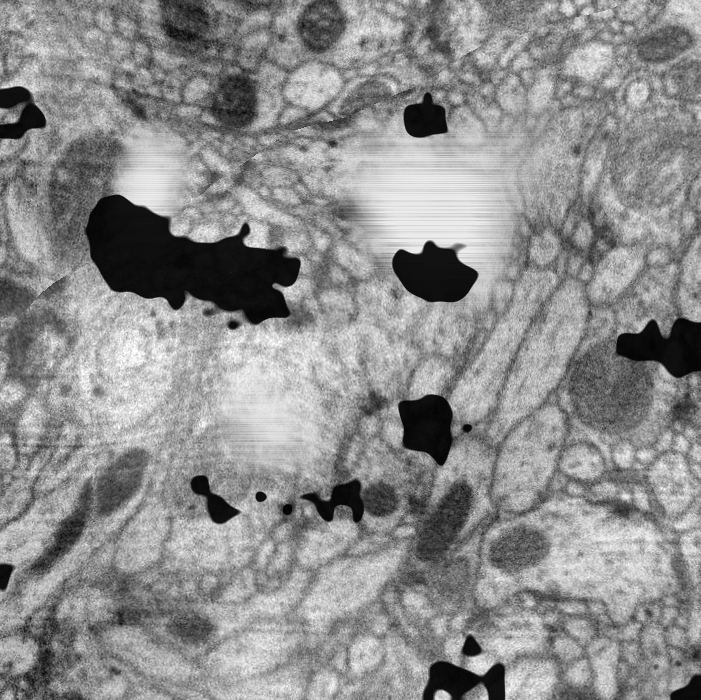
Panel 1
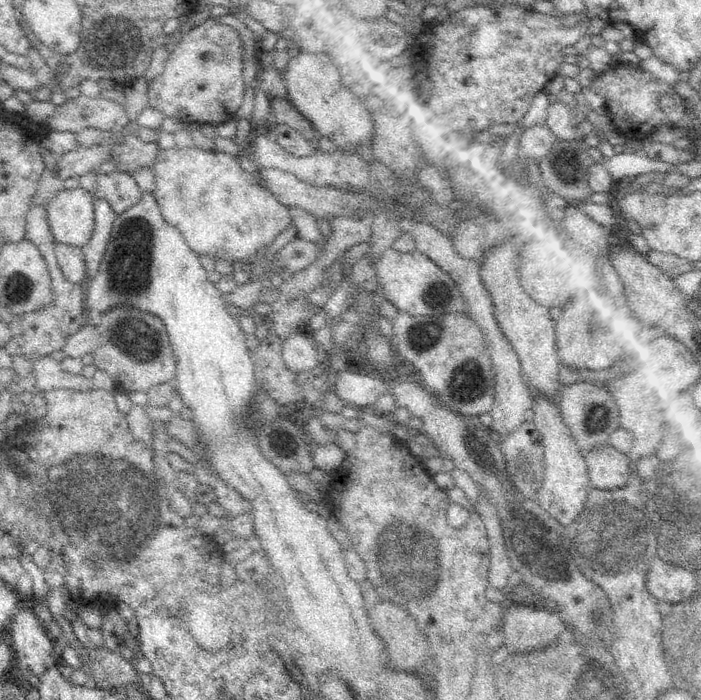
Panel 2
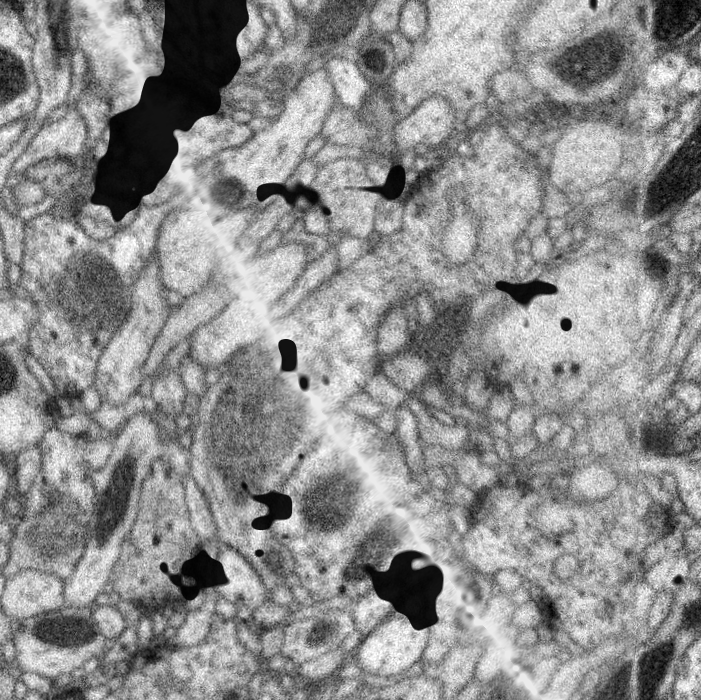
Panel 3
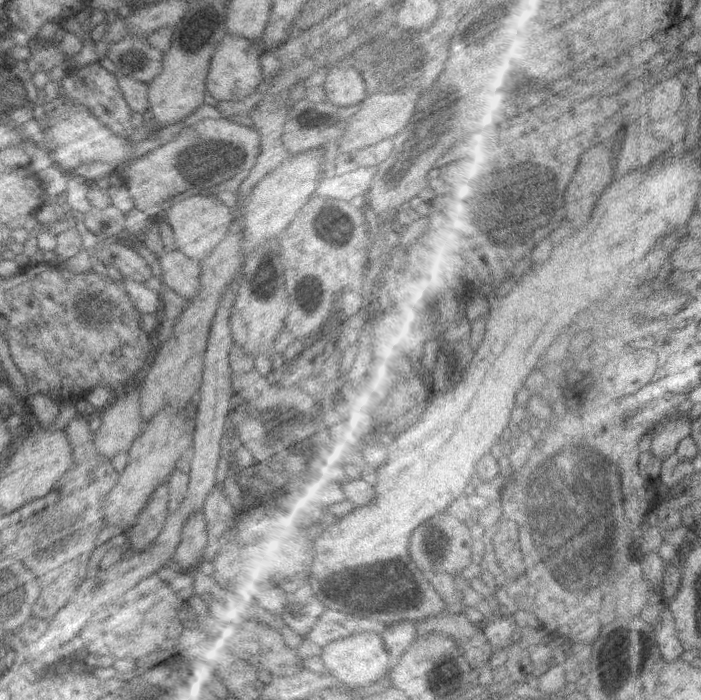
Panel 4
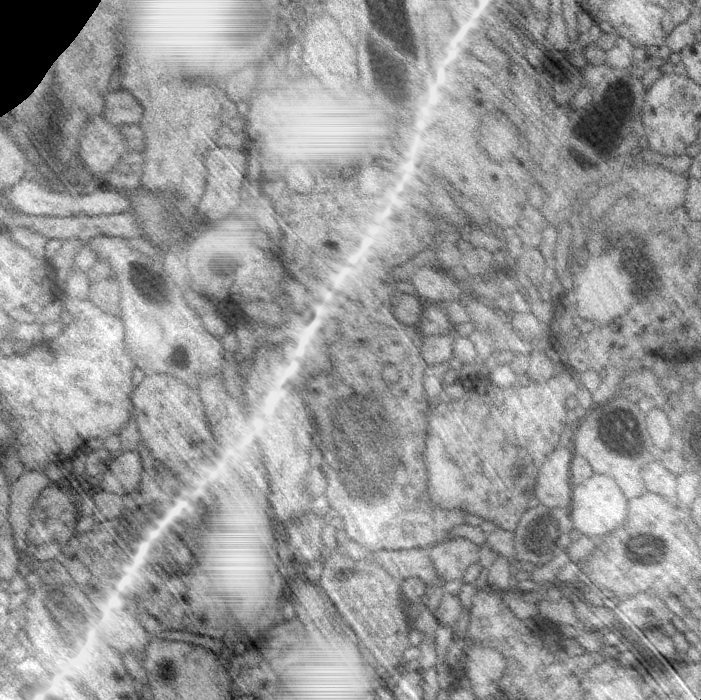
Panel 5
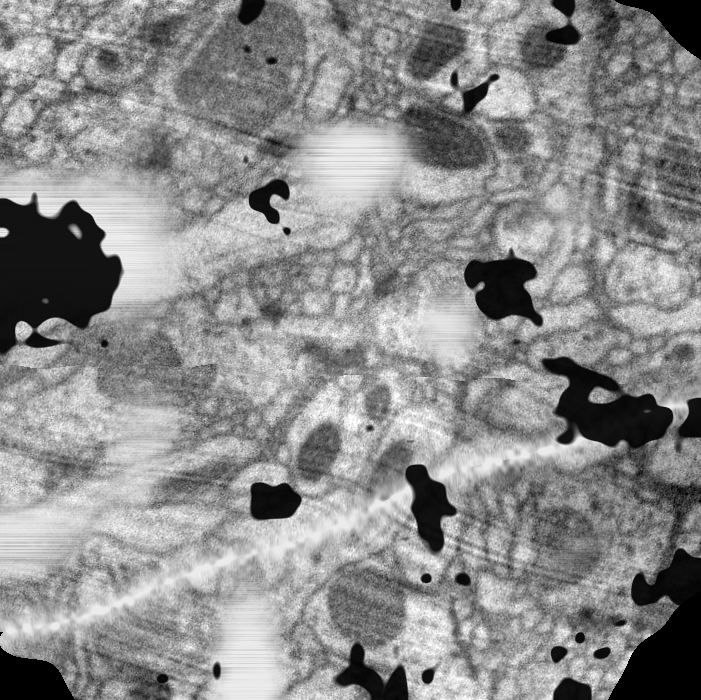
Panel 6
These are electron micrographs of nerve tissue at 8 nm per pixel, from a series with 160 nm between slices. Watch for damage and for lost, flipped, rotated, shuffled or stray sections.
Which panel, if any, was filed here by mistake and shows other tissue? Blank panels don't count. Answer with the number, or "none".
none

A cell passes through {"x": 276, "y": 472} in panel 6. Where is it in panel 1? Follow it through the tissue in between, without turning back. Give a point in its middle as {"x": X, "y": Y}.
{"x": 318, "y": 543}

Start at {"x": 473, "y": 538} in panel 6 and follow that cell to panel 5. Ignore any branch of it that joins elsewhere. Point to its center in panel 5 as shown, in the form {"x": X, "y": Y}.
{"x": 122, "y": 475}

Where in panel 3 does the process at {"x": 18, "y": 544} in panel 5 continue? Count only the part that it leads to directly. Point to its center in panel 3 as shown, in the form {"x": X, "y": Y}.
{"x": 65, "y": 139}

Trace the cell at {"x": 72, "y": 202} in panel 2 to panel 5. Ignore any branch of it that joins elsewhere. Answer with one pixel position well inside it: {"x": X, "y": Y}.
{"x": 599, "y": 506}

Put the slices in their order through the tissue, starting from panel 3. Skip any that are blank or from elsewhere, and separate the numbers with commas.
3, 5, 1, 6, 4, 2

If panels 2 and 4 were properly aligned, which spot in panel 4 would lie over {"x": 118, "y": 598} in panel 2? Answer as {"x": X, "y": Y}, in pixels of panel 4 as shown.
{"x": 638, "y": 456}

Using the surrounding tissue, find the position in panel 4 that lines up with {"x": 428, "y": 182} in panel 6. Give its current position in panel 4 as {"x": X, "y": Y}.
{"x": 367, "y": 544}

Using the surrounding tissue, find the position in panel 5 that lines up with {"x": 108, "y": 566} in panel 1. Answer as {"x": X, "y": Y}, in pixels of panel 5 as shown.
{"x": 333, "y": 20}

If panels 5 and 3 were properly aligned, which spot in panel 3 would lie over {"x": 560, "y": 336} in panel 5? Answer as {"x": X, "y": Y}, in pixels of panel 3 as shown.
{"x": 490, "y": 503}

